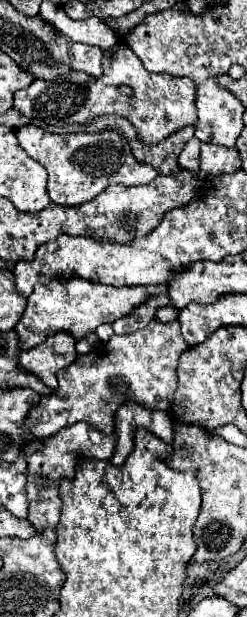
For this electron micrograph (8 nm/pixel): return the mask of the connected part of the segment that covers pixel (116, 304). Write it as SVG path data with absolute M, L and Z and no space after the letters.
M58 276L50 284L36 284L32 296L28 298L28 306L16 324L16 332L20 336L20 348L28 350L42 344L48 336L60 330L68 330L76 340L82 340L86 334L94 332L100 324L112 324L118 318L132 314L132 310L144 304L152 296L160 296L168 292L168 284L152 284L152 286L132 286L132 288L116 288L104 286L90 280L70 278L64 280Z

